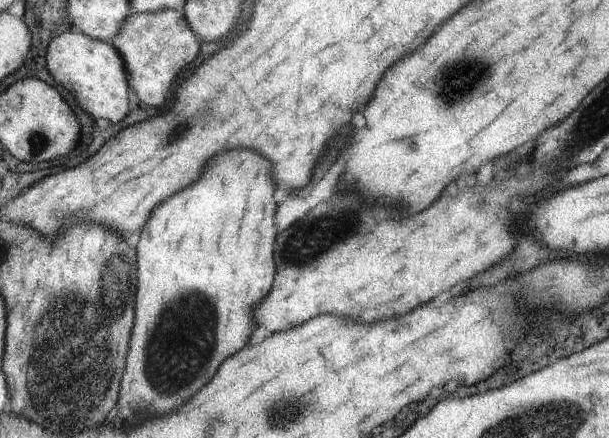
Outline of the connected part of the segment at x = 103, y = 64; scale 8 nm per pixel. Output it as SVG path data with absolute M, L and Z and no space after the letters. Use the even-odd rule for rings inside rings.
M72 29L52 41L48 51L48 67L62 87L68 89L80 107L94 119L102 117L110 123L122 123L130 115L134 107L132 95L136 95L136 91L130 83L128 63L114 43L104 43Z

